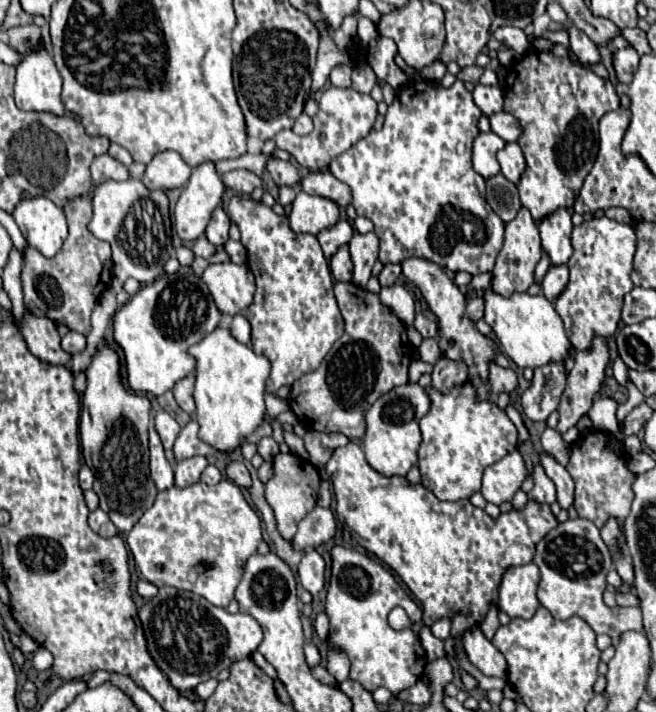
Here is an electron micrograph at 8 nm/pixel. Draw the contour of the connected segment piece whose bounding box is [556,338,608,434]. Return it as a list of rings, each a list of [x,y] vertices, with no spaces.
[[[596,338],[590,348],[580,350],[576,354],[564,394],[560,398],[558,406],[560,420],[556,432],[564,434],[578,422],[582,414],[590,410],[594,396],[600,390],[600,382],[604,380],[606,366],[608,366],[608,342],[604,338]]]

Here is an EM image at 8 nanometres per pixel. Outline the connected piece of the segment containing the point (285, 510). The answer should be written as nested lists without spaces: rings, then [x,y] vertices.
[[[290,452],[278,454],[274,458],[274,478],[266,482],[266,500],[274,508],[278,530],[286,540],[294,538],[298,522],[316,506],[318,486],[320,486],[320,474],[308,460],[302,460]]]

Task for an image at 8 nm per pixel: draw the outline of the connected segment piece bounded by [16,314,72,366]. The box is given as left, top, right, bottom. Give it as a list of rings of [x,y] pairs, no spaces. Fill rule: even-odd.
[[[26,314],[26,318],[16,324],[34,356],[46,360],[50,364],[70,364],[72,356],[62,350],[60,336],[56,324],[48,318],[36,318],[34,314]]]

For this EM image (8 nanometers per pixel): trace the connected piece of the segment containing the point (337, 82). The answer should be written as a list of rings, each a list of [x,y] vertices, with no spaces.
[[[338,64],[332,74],[330,74],[330,82],[336,86],[336,88],[348,88],[350,86],[350,68],[346,64]]]

